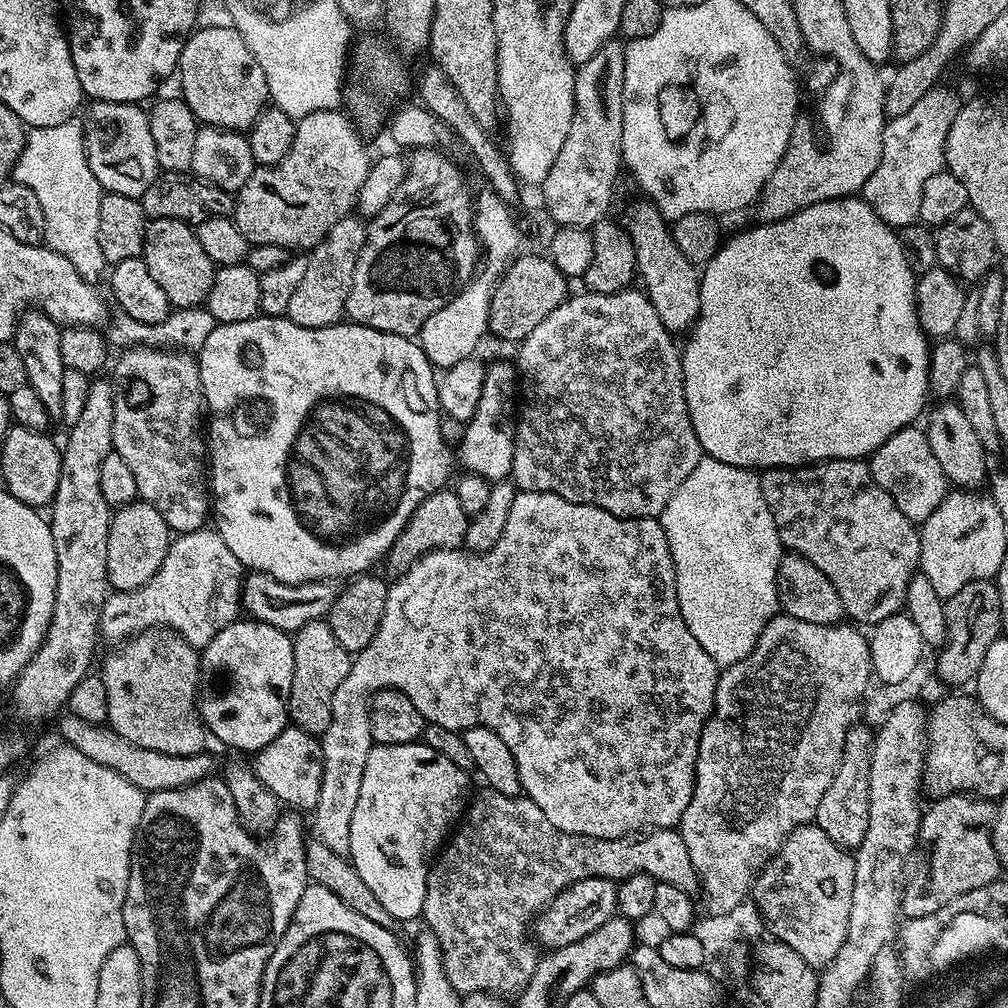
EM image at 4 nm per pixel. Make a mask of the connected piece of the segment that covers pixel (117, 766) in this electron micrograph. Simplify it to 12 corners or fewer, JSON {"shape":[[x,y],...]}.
{"shape":[[61,715],[60,736],[146,794],[213,775],[208,750],[162,754],[107,723]]}

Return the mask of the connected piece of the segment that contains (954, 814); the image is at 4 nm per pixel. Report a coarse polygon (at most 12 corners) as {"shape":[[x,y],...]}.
{"shape":[[937,796],[920,818],[924,873],[900,894],[926,918],[1001,875],[993,805]]}

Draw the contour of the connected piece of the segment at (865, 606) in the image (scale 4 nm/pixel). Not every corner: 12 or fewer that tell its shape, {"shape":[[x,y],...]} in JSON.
{"shape":[[863,459],[759,473],[781,545],[874,626],[920,534]]}

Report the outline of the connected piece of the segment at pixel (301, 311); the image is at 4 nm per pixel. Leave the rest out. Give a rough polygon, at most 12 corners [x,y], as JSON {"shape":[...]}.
{"shape":[[342,218],[306,256],[290,297],[298,326],[341,323],[368,233]]}

